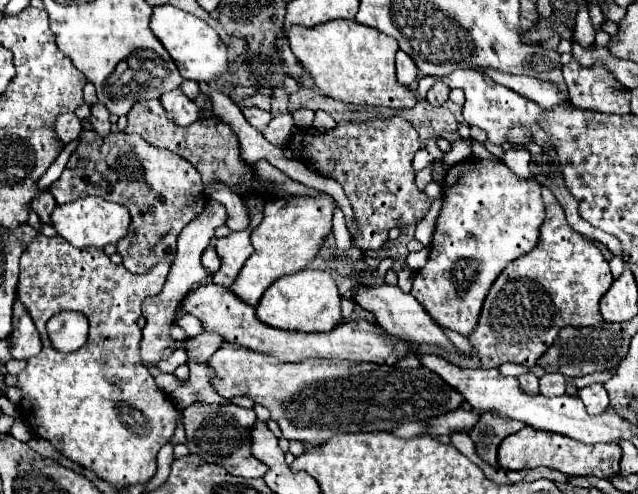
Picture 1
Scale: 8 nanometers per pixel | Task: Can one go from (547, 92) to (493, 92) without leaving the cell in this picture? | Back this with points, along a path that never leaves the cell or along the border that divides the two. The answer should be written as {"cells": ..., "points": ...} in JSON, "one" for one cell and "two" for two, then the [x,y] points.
{"cells":"two","points":[[480,70],[483,75],[490,77],[495,83],[507,86],[511,91],[523,95],[523,97],[530,99],[533,103],[538,103],[544,109]]}

